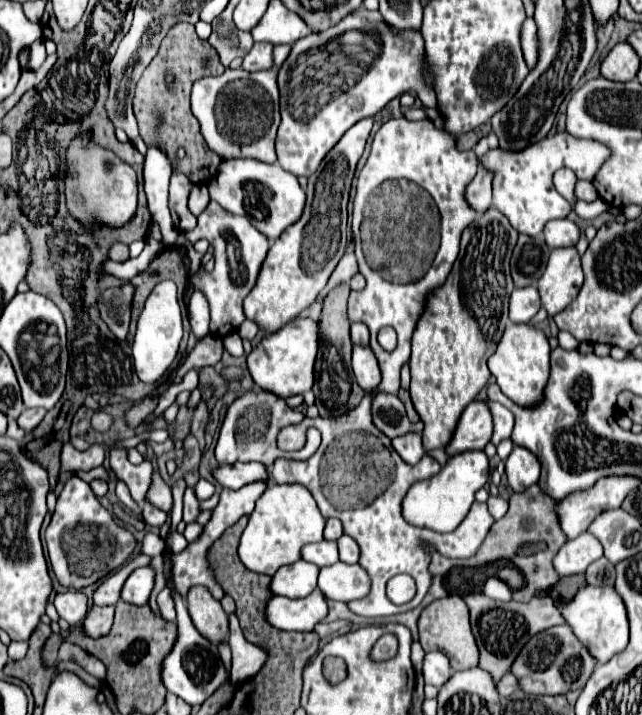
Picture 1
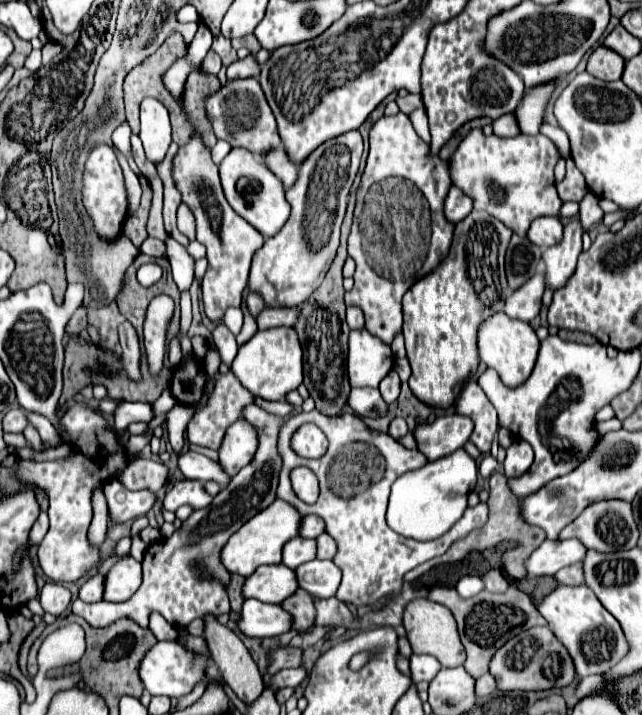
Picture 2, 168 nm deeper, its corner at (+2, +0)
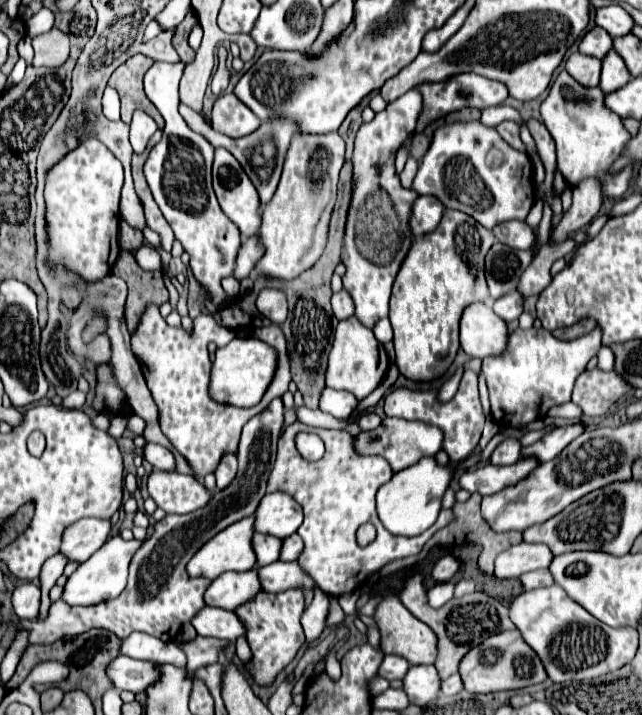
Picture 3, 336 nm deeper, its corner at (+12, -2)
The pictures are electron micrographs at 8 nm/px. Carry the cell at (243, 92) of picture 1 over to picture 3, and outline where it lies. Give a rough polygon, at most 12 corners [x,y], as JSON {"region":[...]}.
{"region":[[234,95],[212,109],[212,127],[230,137],[256,131],[260,119]]}

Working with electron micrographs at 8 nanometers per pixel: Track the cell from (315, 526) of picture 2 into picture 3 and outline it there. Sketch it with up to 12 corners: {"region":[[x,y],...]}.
{"region":[[266,493],[254,513],[258,533],[286,539],[302,523],[290,495]]}

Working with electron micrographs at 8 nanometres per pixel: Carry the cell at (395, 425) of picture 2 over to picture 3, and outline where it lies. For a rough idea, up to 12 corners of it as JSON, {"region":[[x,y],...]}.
{"region":[[376,413],[358,417],[358,427],[364,431],[376,429],[380,417]]}

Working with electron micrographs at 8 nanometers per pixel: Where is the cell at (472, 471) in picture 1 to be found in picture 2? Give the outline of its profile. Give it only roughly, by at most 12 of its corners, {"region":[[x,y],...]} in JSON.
{"region":[[464,449],[394,481],[386,521],[438,539],[468,509]]}

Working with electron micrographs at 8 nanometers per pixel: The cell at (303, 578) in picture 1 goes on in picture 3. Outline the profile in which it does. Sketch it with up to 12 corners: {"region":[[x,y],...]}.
{"region":[[222,573],[204,593],[226,611],[260,591],[258,573]]}

